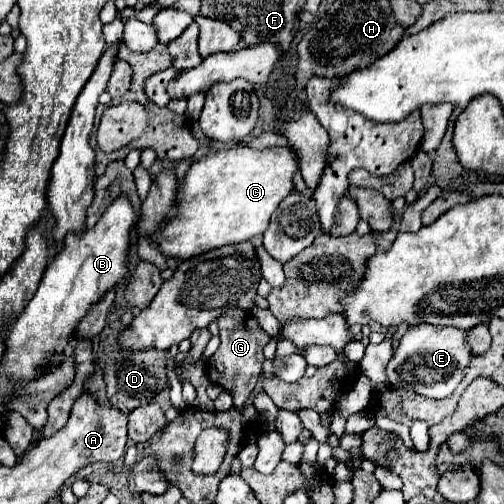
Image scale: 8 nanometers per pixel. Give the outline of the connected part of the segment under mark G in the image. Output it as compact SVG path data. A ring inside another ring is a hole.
M244 309L226 311L218 319L218 327L220 327L220 347L214 353L214 357L210 359L210 367L214 367L214 373L212 373L214 381L212 383L218 383L226 391L230 391L234 397L234 406L242 409L246 405L250 393L254 391L258 377L262 373L262 363L264 363L262 349L270 341L270 337L262 331L256 317Z

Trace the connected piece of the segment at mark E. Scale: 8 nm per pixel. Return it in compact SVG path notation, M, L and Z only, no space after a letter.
M424 323L424 327L410 327L400 339L398 349L386 365L388 383L396 389L400 385L408 391L416 391L420 395L432 399L444 399L452 395L458 383L464 377L464 369L470 359L470 347L466 343L466 331L456 327L436 327Z

